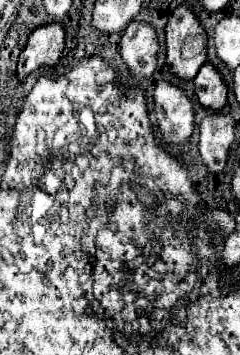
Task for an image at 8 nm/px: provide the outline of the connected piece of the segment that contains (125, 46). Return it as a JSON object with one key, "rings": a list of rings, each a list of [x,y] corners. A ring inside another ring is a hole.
{"rings":[[[130,22],[130,28],[122,34],[120,56],[134,78],[150,78],[156,70],[158,40],[152,26],[142,22]]]}

